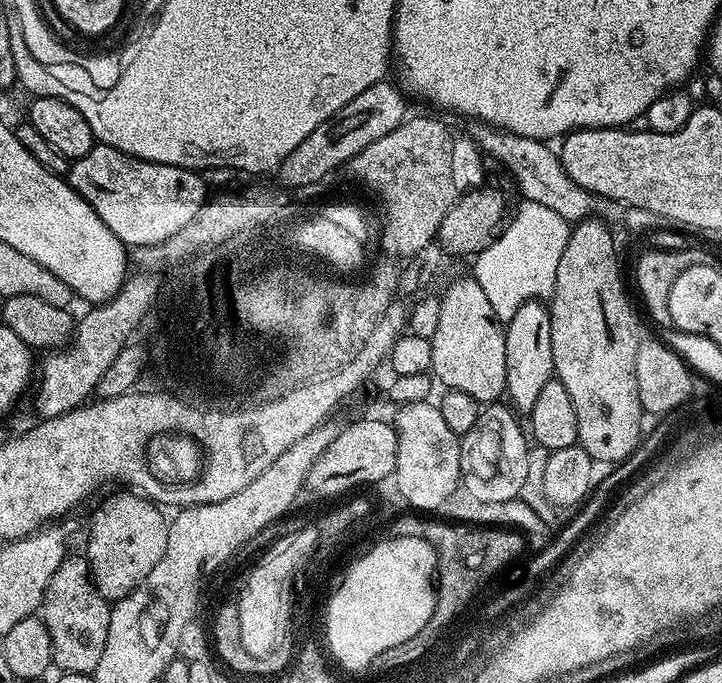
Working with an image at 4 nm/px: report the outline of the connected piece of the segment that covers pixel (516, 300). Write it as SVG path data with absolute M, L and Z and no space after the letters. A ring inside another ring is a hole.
M524 200L521 208L503 225L500 236L489 246L483 248L475 257L474 278L486 293L494 314L502 322L518 314L518 306L527 300L543 301L551 297L552 287L558 274L558 258L566 250L569 221L556 214L542 202ZM509 223L509 224L508 224ZM508 224L508 225L507 225Z

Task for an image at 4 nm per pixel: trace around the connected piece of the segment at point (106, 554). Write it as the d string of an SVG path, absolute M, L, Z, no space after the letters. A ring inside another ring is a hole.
M120 496L106 501L88 532L88 571L96 589L109 602L129 596L164 557L168 520L150 501L143 500L148 498L140 496Z

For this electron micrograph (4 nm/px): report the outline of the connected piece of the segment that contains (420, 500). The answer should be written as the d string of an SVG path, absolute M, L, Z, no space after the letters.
M428 400L401 404L395 411L396 470L394 475L404 504L408 506L413 504L411 507L416 510L423 510L422 508L436 510L445 497L449 497L451 492L454 492L462 484L460 478L460 436L454 430L450 430L450 426L446 426L439 407Z

